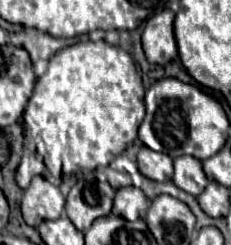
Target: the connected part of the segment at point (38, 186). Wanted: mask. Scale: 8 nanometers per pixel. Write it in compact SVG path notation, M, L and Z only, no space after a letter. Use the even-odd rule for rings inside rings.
M35 176L21 201L21 212L25 222L37 227L43 220L57 220L65 209L65 198L59 188L45 182L41 176ZM43 218L43 220L41 220Z

